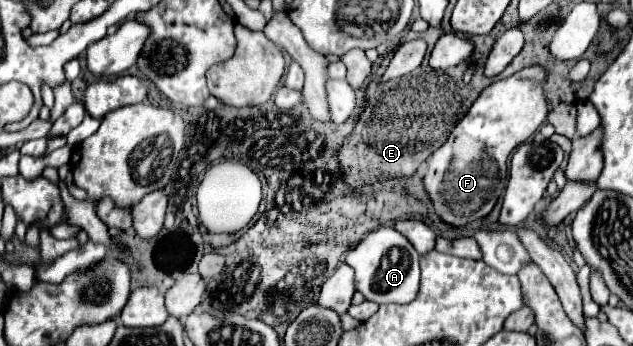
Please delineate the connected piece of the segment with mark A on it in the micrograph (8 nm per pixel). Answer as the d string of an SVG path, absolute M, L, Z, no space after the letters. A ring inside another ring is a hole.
M379 227L371 231L355 249L349 251L347 265L355 271L355 291L377 305L411 303L419 291L419 253L393 227Z

